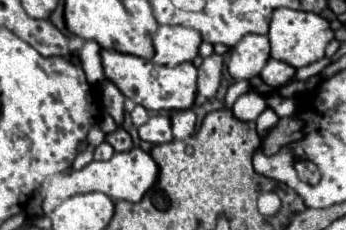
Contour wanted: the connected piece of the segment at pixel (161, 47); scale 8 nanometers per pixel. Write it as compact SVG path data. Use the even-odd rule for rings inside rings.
M160 26L152 38L154 56L152 62L160 66L176 66L198 56L202 38L196 30L186 26Z

